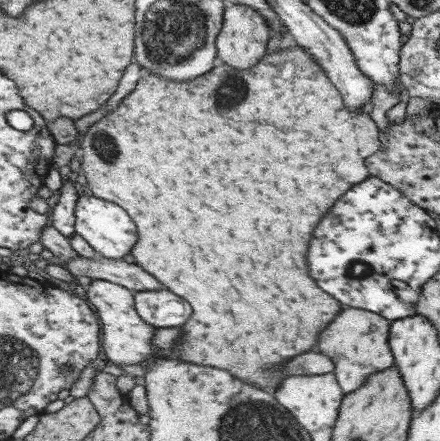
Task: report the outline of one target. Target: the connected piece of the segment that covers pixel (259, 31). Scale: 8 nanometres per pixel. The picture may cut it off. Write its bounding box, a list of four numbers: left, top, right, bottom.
[217,3,274,70]

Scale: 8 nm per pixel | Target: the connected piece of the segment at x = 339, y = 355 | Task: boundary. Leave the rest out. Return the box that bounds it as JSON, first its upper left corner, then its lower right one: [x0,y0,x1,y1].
[318,307,394,395]

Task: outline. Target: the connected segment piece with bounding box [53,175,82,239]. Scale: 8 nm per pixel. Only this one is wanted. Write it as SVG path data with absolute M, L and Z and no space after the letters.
M75 175L66 180L59 203L53 210L53 225L62 231L69 239L78 233L78 201L82 199L82 196L78 194L78 186L74 177Z

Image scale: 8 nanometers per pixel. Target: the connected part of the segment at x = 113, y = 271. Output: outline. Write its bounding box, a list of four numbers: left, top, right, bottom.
[65,257,164,291]

